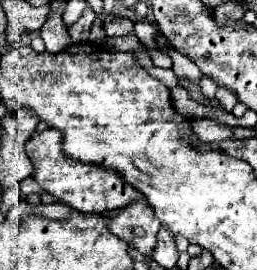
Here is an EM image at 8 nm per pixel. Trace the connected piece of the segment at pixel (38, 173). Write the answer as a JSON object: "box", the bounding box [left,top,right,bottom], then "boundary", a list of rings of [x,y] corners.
{"box":[25,128,143,214],"boundary":[[[47,128],[25,142],[25,154],[29,156],[33,164],[33,178],[37,180],[37,184],[45,192],[53,194],[61,204],[67,204],[83,214],[105,214],[105,212],[127,206],[131,200],[143,198],[115,170],[95,166],[95,164],[83,164],[83,162],[75,162],[67,158],[61,150],[59,140],[61,140],[61,134],[57,130]]]}

